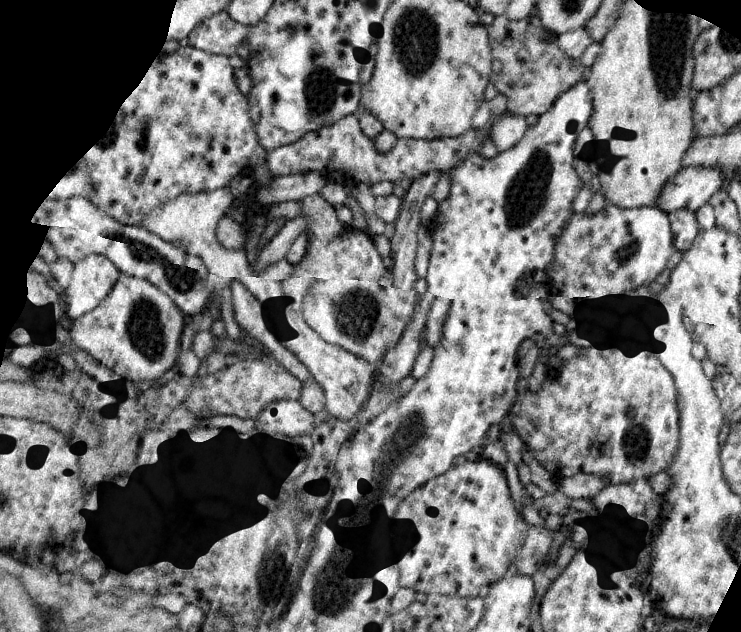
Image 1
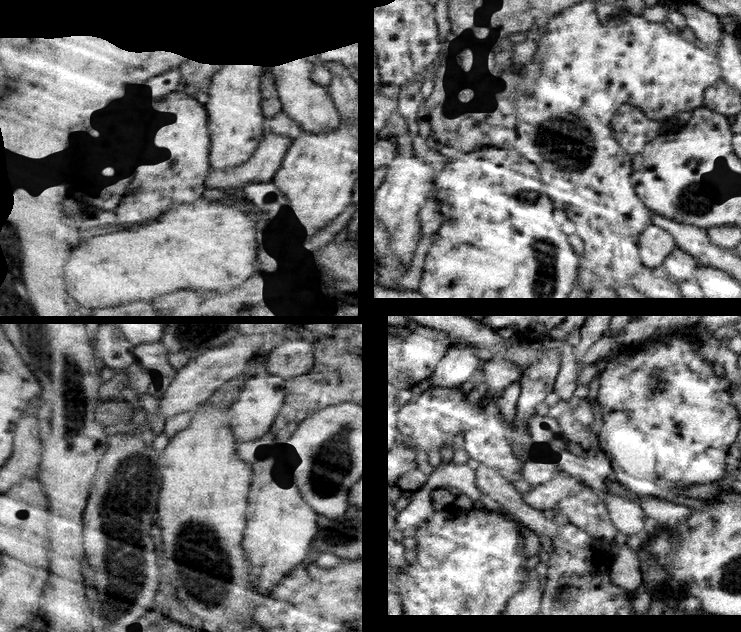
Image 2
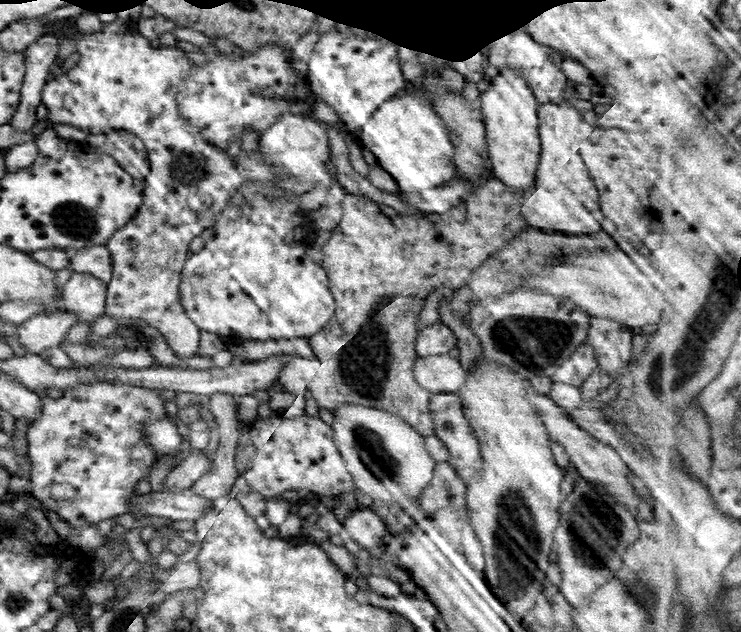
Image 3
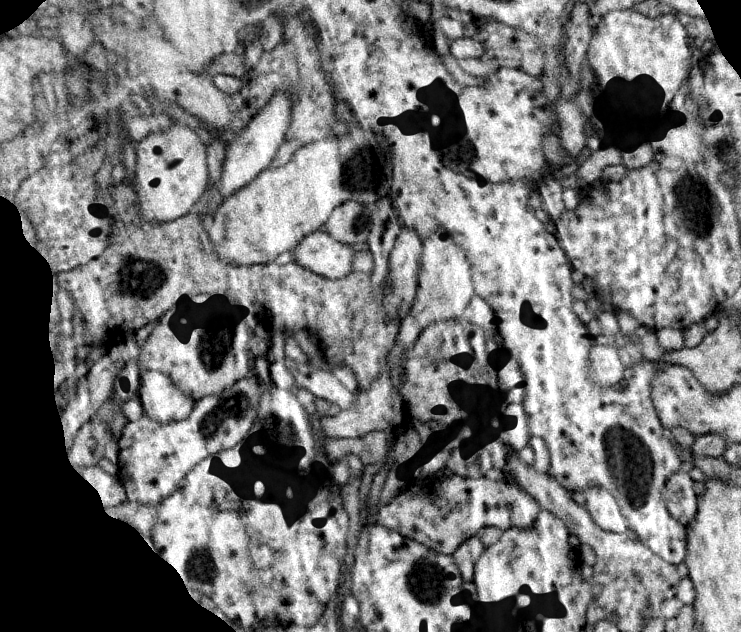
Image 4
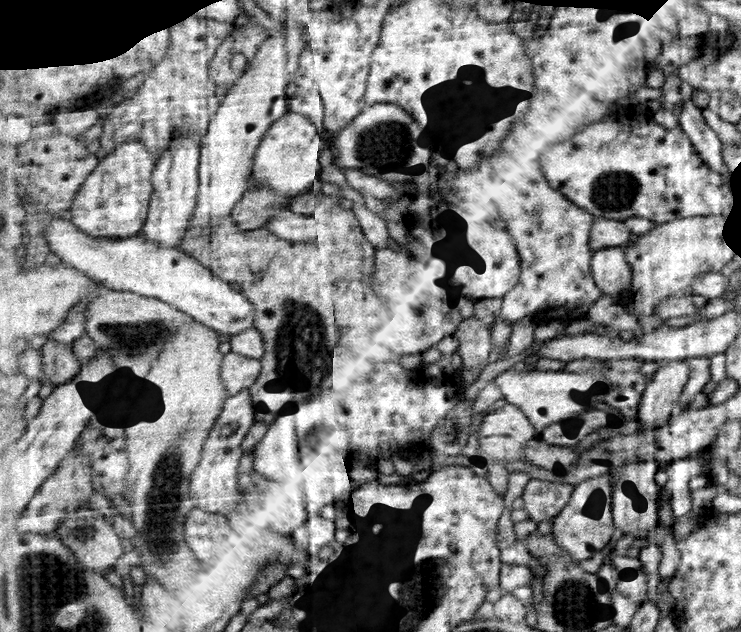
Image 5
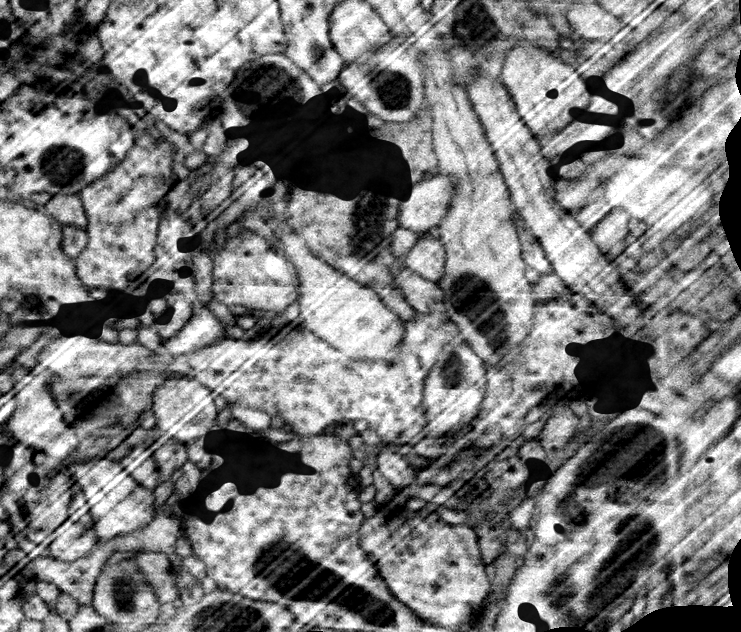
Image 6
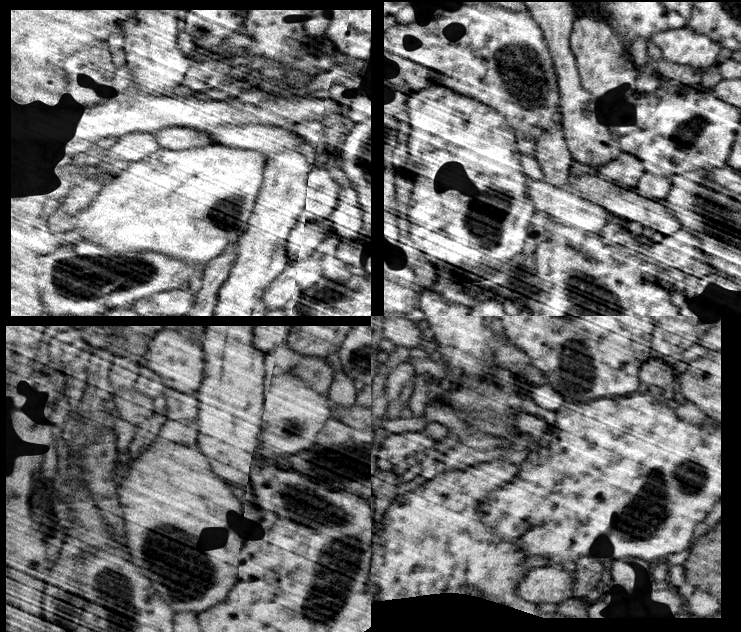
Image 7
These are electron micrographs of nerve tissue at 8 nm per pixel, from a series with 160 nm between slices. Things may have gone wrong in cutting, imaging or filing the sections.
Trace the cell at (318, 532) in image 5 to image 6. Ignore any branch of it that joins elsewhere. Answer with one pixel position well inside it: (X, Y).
(398, 472)

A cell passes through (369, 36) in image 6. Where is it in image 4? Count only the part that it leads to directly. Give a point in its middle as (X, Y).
(161, 400)

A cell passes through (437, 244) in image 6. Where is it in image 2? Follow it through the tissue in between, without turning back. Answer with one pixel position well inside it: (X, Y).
(293, 358)

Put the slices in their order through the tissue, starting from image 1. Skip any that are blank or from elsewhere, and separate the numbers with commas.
1, 4, 6, 5, 3, 2, 7

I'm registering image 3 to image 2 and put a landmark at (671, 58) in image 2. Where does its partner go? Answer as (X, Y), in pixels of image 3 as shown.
(87, 77)

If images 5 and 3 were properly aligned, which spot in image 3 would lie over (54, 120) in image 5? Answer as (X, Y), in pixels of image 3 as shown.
(622, 115)

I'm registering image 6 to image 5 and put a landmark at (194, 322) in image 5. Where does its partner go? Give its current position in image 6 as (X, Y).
(469, 213)

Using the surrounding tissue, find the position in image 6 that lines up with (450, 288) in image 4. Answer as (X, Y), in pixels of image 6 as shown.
(326, 312)

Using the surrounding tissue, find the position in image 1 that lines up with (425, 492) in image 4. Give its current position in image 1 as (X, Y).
(330, 175)

